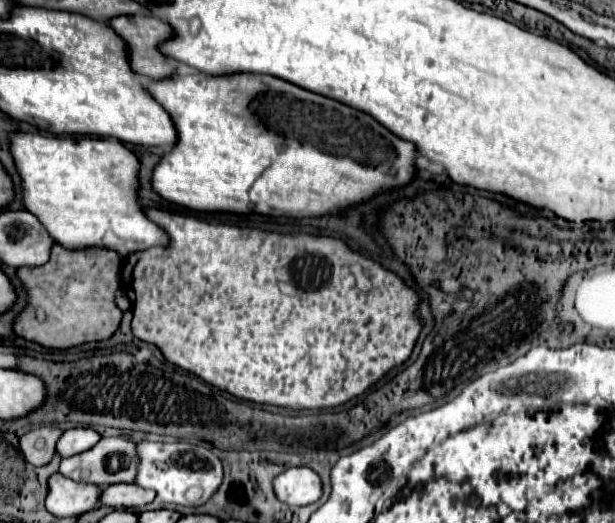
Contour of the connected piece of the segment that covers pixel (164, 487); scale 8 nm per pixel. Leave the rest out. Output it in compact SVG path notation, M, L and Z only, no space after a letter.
M142 441L136 443L136 455L138 455L138 471L134 485L142 489L152 489L156 497L162 499L164 503L198 507L206 503L208 497L222 483L222 461L210 449L200 445L192 445L186 441L176 443Z

